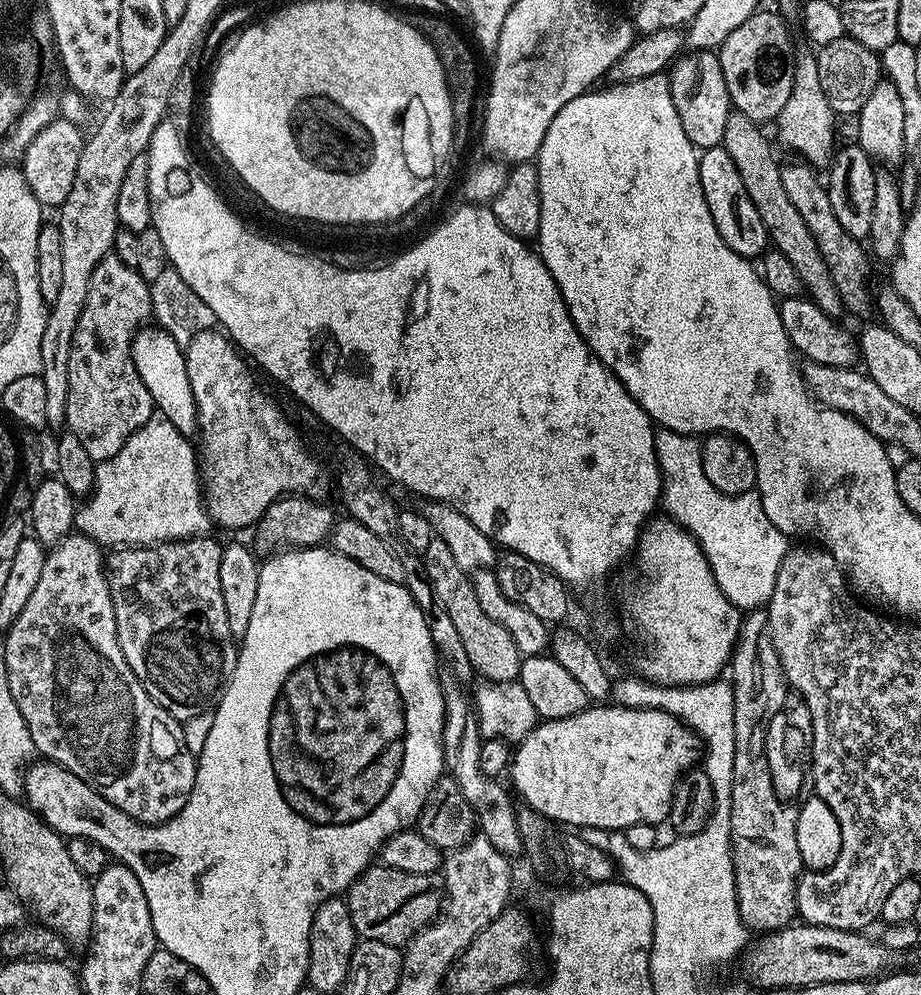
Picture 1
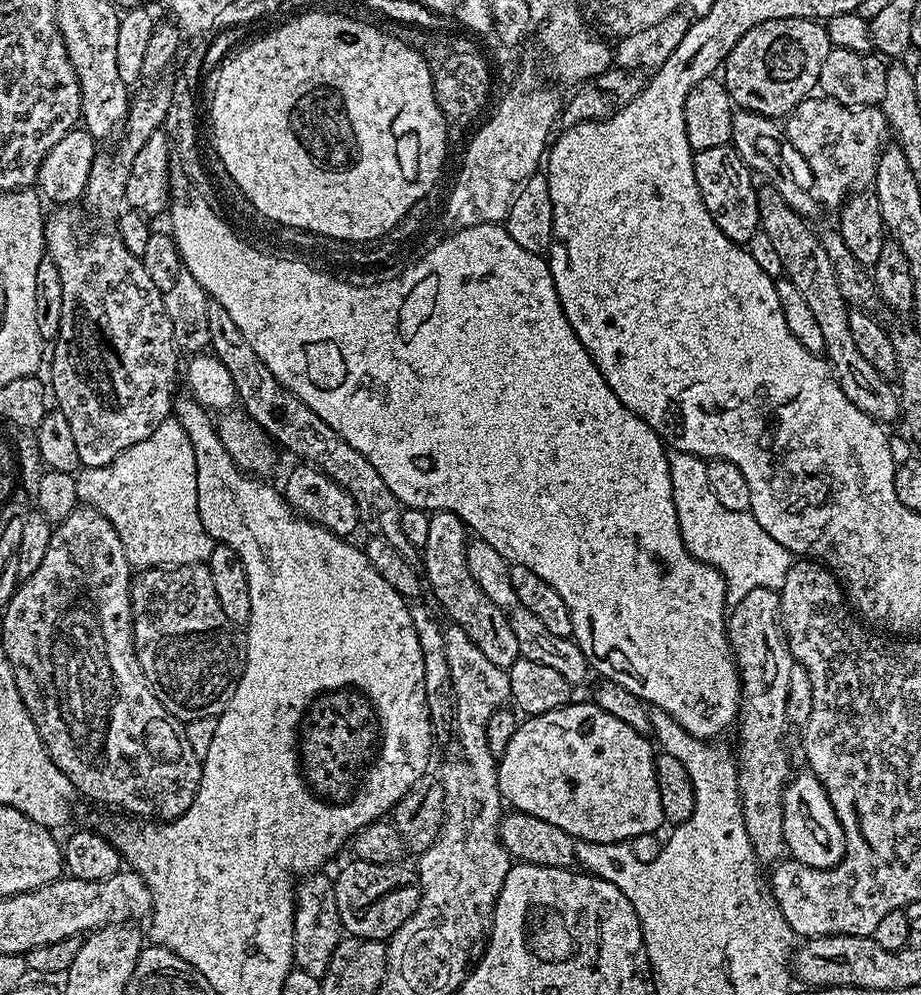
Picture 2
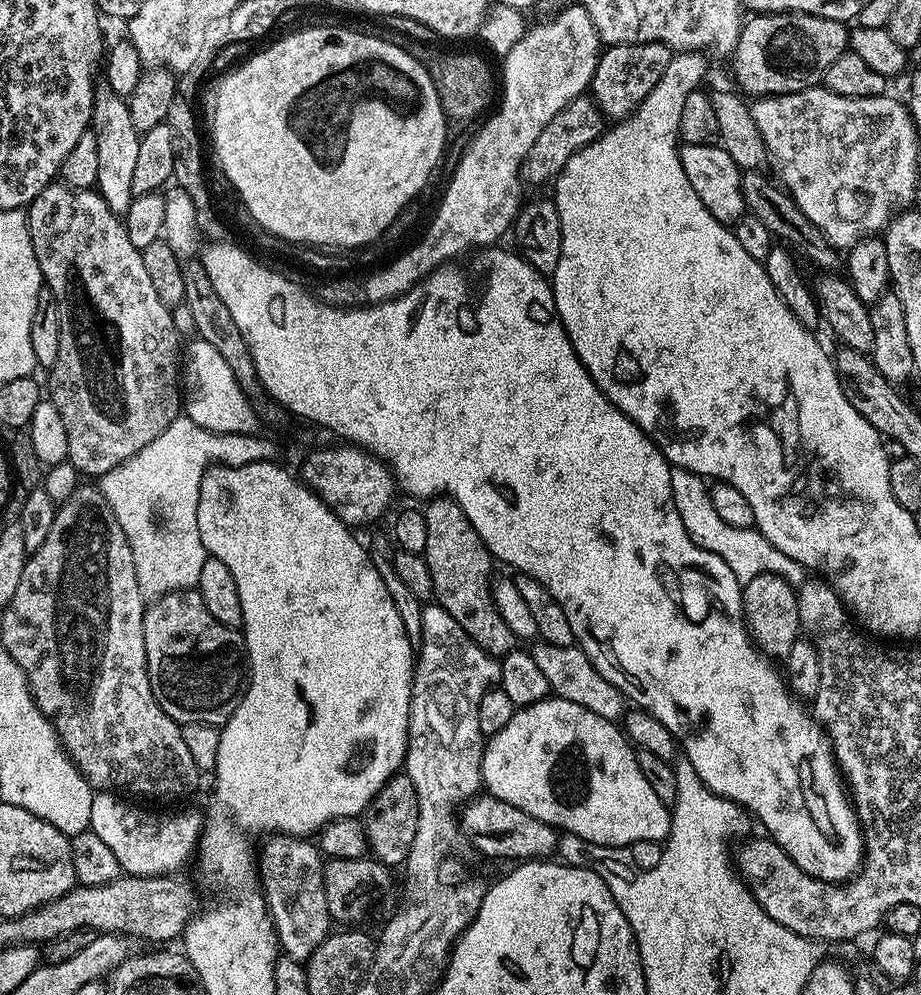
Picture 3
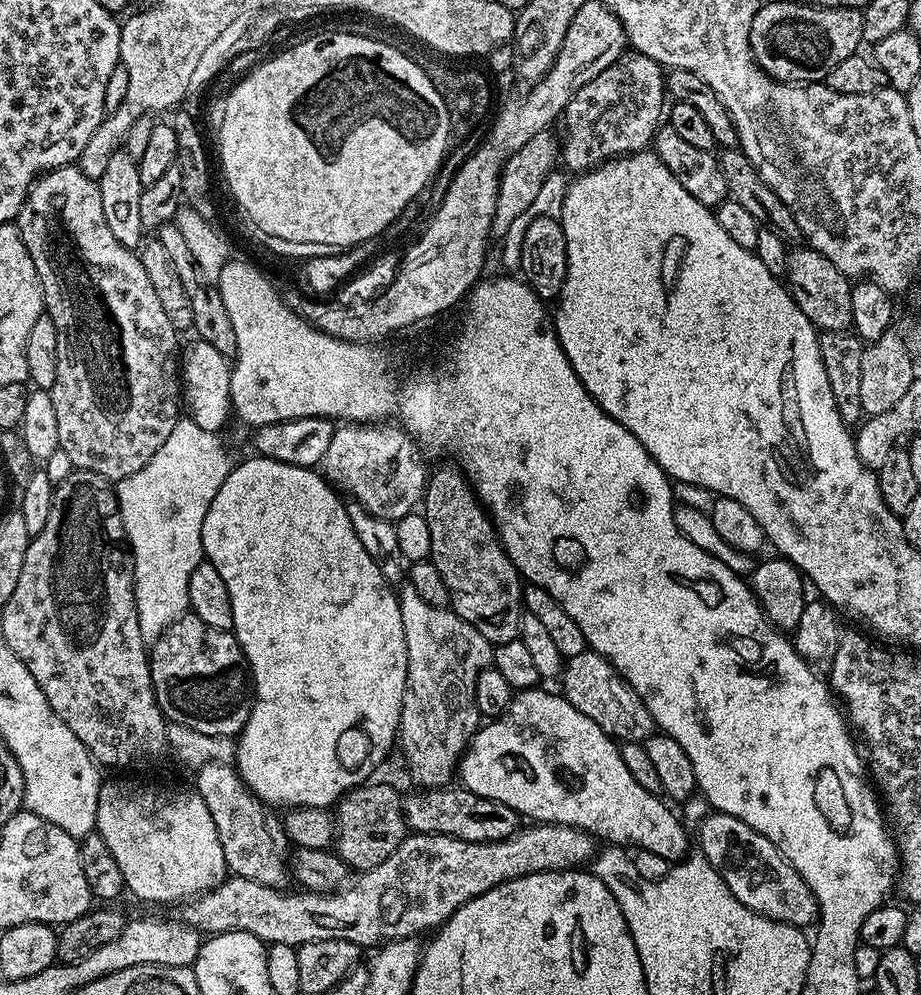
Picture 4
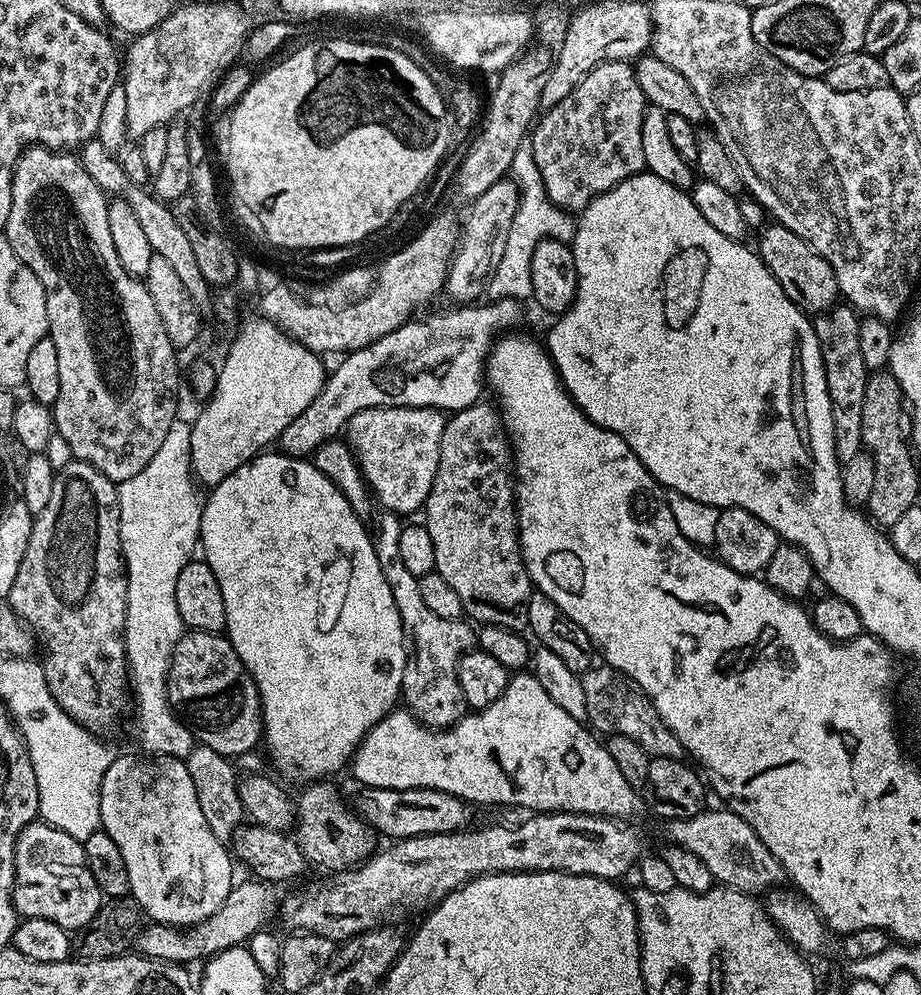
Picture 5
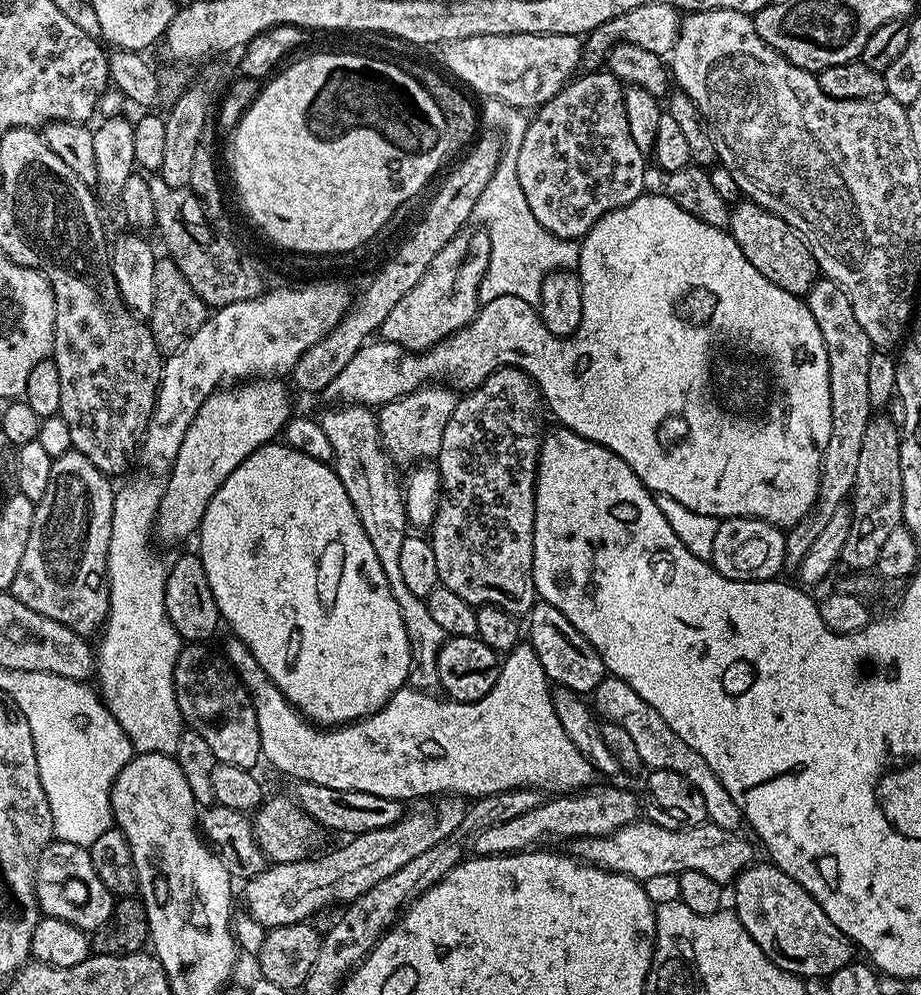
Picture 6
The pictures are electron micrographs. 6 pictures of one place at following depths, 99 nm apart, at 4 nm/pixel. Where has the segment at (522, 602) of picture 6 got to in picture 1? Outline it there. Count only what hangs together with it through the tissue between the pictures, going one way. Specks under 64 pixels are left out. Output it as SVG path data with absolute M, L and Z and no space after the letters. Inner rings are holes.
M433 538L430 546L426 546L422 559L430 586L433 587L435 603L450 614L450 619L454 622L459 637L462 638L463 649L470 658L470 665L475 675L490 684L513 683L520 675L522 659L520 651L518 646L514 646L514 638L510 638L507 630L503 626L498 626L498 622L494 622L494 618L490 618L482 610L482 605L478 602L478 594L474 594L472 576L458 566L453 552L437 538Z

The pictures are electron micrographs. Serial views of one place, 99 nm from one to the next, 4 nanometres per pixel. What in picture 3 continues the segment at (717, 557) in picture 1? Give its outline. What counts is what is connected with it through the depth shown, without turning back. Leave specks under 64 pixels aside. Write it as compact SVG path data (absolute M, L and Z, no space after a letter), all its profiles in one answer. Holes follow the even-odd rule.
M673 468L670 474L670 490L674 498L674 506L678 510L678 518L682 518L682 526L686 526L686 534L702 550L710 550L710 554L718 554L730 570L734 570L737 580L746 582L750 578L758 578L758 574L778 574L786 582L799 586L806 579L806 570L794 558L786 558L782 550L778 550L755 527L738 528L722 522L722 518L714 510L714 502L710 502L709 485L701 477L685 468Z

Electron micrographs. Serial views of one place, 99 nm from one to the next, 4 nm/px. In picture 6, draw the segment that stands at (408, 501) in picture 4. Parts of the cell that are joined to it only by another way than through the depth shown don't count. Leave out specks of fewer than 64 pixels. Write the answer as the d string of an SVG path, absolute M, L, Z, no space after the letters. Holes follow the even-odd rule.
M432 382L418 388L400 400L392 400L379 409L380 438L384 442L384 451L393 461L401 465L413 462L428 462L439 457L442 446L442 434L446 430L446 422L450 422L450 414L456 409L457 393L451 387Z

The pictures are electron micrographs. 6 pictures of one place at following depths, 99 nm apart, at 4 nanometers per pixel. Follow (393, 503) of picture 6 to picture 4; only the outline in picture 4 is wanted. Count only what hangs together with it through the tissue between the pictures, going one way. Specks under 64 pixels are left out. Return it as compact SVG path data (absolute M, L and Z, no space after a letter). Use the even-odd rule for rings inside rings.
M405 583L399 589L398 599L400 601L400 609L402 610L402 630L406 634L406 658L408 659L408 673L406 674L406 690L402 698L402 714L400 715L400 731L398 733L398 748L404 751L404 756L408 759L408 764L412 767L412 776L417 780L421 789L439 788L447 785L448 780L453 779L454 773L458 768L458 761L464 755L472 735L475 734L476 729L481 727L482 717L478 706L474 702L474 686L478 674L484 668L492 664L492 653L494 645L486 638L482 638L482 634L478 634L478 630L474 630L474 626L470 626L470 622L466 622L462 618L458 618L458 614L448 608L432 608L430 602L426 602L422 598L422 594L418 594L418 590L414 590L414 586L410 583Z

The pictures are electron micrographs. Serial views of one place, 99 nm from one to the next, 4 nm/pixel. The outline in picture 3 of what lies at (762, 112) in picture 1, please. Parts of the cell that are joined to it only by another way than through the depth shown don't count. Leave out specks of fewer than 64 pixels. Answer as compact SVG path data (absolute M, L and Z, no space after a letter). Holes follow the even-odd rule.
M801 12L756 14L751 19L741 27L730 63L740 83L739 91L752 98L794 94L817 87L834 58L842 55L850 44L850 28L842 20Z

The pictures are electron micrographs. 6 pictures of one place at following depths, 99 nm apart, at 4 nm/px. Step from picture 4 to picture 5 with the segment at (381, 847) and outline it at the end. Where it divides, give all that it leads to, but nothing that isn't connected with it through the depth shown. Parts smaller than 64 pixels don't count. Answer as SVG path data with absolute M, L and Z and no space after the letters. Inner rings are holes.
M312 782L299 797L295 797L294 839L302 850L302 854L316 867L340 868L345 866L359 866L377 851L378 833L362 817L356 814L351 807L348 808L340 801L340 792L332 782Z

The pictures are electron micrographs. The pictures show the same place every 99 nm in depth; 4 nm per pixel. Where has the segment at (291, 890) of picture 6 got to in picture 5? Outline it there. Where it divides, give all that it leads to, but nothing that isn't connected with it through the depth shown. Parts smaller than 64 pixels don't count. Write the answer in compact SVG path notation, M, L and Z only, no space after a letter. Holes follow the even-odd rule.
M248 878L236 888L236 896L225 895L219 912L210 918L191 925L187 930L171 924L149 923L141 927L138 937L139 955L152 960L164 960L167 964L192 966L195 960L207 961L227 948L241 947L254 933L261 931L276 912L276 892L271 883L259 878Z

